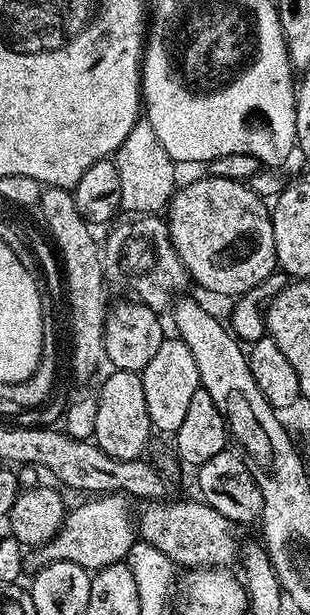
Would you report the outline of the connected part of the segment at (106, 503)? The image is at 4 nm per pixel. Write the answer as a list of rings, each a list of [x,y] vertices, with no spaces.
[[[119,493],[100,495],[88,499],[78,508],[67,514],[61,529],[43,547],[31,550],[25,556],[27,568],[41,569],[50,563],[72,561],[88,572],[96,572],[108,565],[123,562],[129,556],[132,545],[136,542],[136,515],[130,512],[131,500]]]

